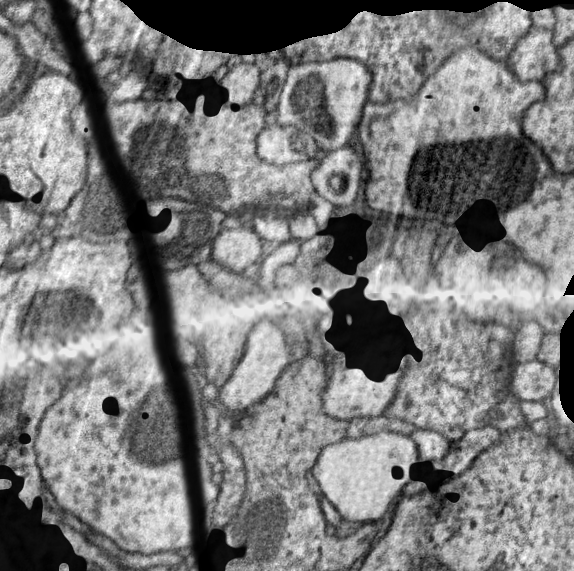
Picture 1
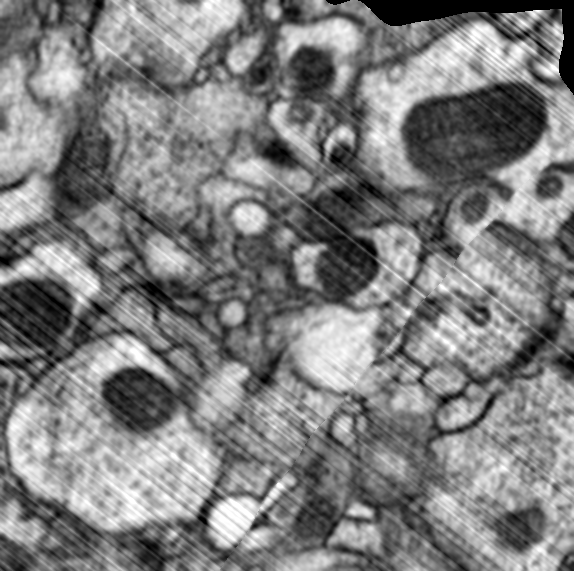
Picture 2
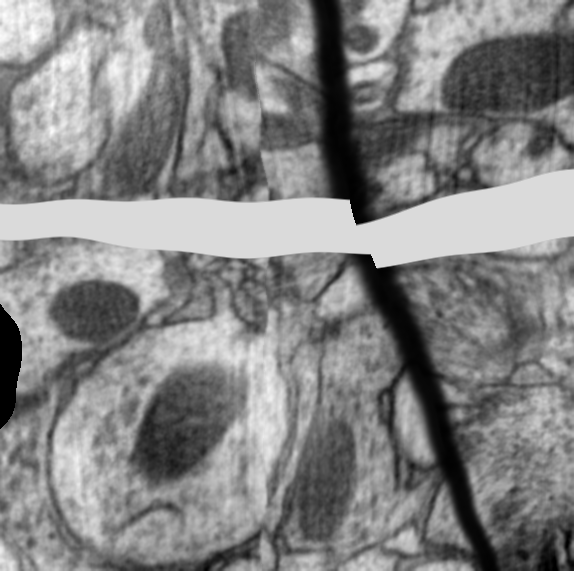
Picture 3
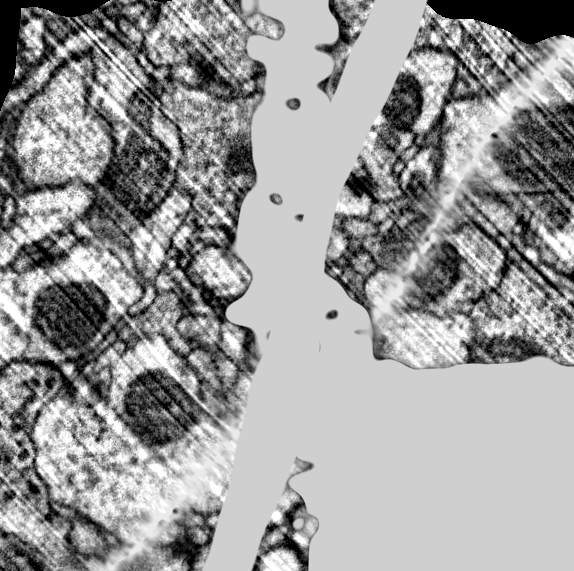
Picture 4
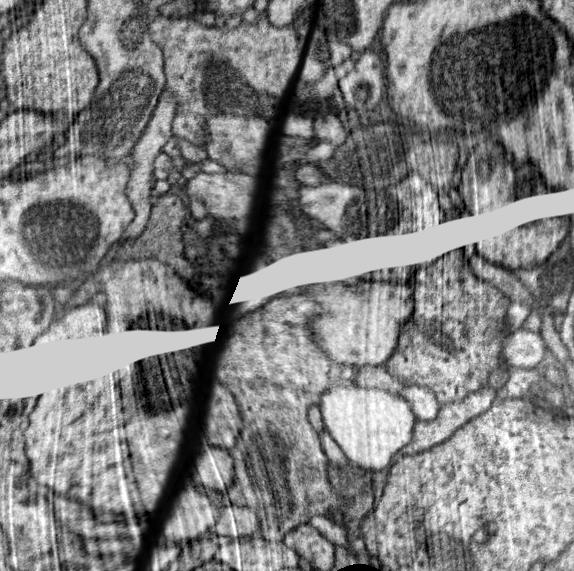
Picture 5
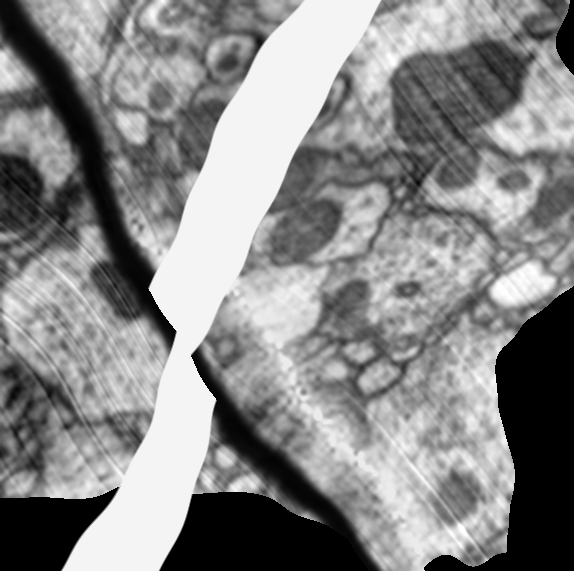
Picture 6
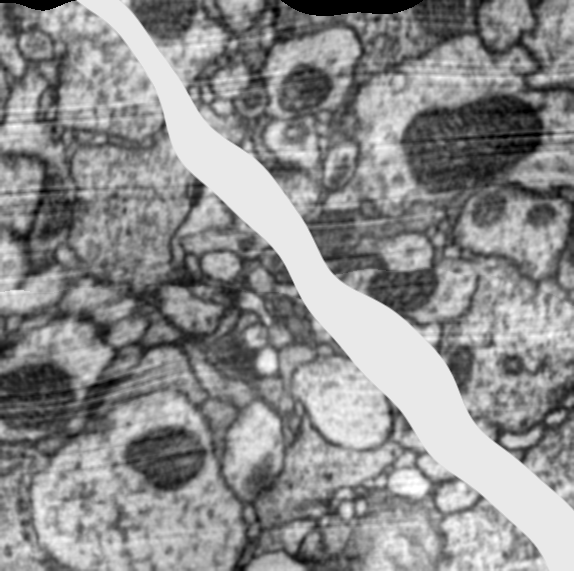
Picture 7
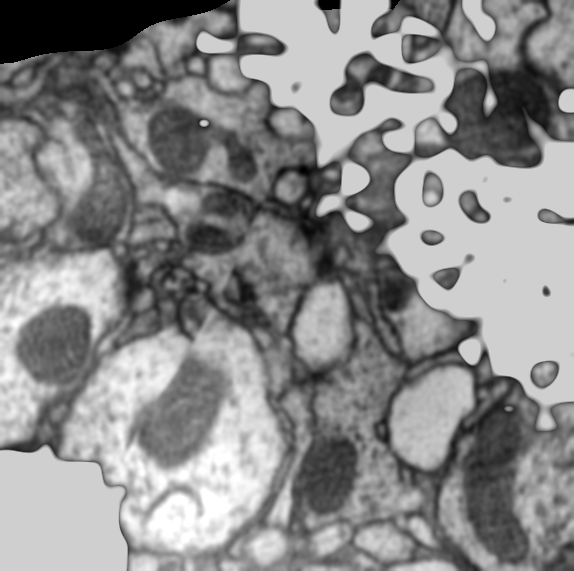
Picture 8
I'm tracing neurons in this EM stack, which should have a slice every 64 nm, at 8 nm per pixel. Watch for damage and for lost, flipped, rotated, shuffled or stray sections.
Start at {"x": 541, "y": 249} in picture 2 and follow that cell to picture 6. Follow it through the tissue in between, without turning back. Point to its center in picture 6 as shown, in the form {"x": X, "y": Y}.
{"x": 511, "y": 245}

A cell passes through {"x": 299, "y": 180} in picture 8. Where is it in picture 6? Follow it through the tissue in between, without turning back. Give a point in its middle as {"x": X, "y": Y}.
{"x": 133, "y": 127}

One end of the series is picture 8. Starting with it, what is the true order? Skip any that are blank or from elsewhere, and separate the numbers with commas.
8, 3, 1, 5, 4, 2, 7, 6

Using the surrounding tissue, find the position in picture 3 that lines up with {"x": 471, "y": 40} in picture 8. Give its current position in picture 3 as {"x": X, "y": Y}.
{"x": 495, "y": 4}

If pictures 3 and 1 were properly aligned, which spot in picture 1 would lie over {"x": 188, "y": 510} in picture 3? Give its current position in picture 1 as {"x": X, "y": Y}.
{"x": 167, "y": 503}

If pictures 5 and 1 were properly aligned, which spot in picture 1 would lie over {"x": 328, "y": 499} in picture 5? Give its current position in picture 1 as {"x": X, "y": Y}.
{"x": 321, "y": 551}

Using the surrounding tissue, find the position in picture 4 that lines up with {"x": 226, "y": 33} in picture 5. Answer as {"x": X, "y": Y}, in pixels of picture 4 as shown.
{"x": 238, "y": 95}

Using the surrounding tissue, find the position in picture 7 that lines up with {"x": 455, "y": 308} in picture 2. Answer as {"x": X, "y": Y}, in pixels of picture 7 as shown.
{"x": 487, "y": 356}

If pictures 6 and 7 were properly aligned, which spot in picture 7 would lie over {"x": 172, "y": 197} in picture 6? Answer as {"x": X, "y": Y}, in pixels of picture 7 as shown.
{"x": 300, "y": 323}

